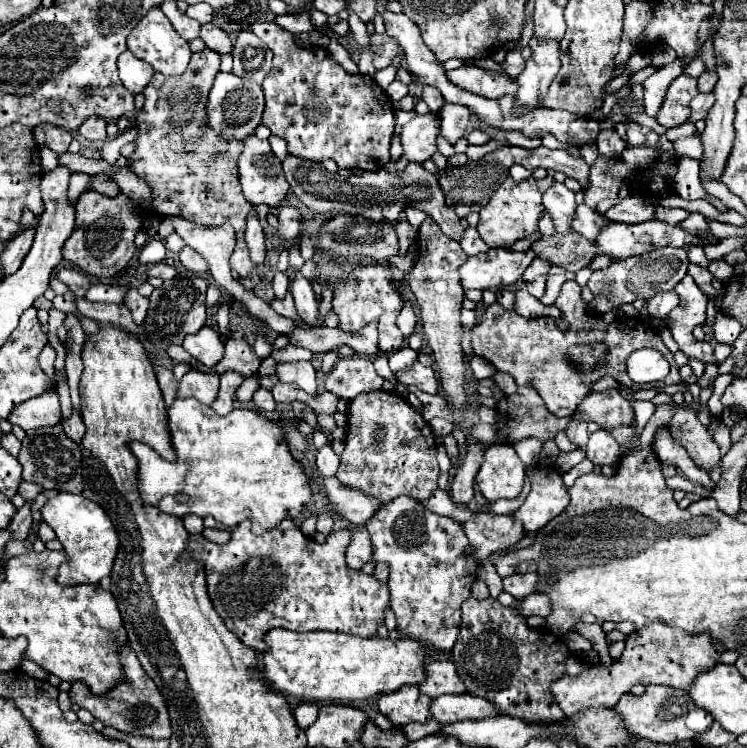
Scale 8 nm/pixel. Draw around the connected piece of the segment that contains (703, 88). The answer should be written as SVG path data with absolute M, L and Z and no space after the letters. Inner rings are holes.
M704 72L704 74L698 78L698 90L700 90L702 94L704 94L704 92L712 92L716 80L718 80L716 72L712 72L712 74L706 74L706 72Z

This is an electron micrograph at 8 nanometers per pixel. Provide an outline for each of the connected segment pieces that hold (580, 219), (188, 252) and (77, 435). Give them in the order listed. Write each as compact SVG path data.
M580 204L574 212L574 222L572 222L572 230L582 234L584 238L588 238L590 242L598 236L598 230L602 226L606 226L608 220L604 216L600 216L596 210L588 208L586 204Z
M184 246L178 256L180 256L180 262L182 262L184 268L188 268L188 270L192 270L196 274L206 274L208 272L206 260L198 252L194 252L190 246Z
M72 410L72 416L70 416L70 418L62 418L60 424L62 424L64 432L66 432L72 440L76 440L76 442L82 440L82 436L84 436L84 422L82 422L82 416L78 414L78 410Z

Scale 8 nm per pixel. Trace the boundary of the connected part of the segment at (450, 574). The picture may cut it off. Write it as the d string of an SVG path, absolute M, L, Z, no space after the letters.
M396 498L382 506L366 530L372 540L372 562L390 566L390 608L396 614L400 634L422 642L436 652L450 652L460 636L460 606L470 596L478 562L466 554L468 540L458 522L436 516L422 502Z

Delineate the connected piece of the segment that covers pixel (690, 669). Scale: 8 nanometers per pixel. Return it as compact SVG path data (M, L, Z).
M652 622L650 626L636 630L626 638L622 658L616 660L612 668L592 666L578 676L562 676L552 682L550 692L564 714L572 718L588 708L612 708L618 704L622 694L630 692L634 684L664 684L688 690L700 672L718 664L720 652L722 646L712 644L710 634L686 634L684 630L664 626L662 622Z

